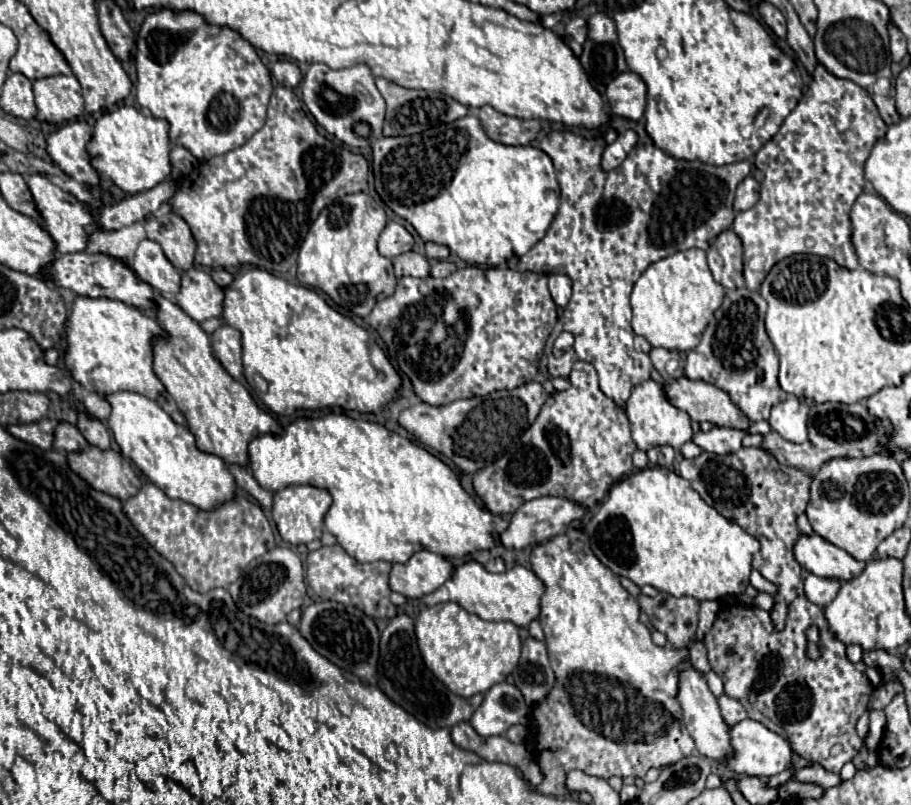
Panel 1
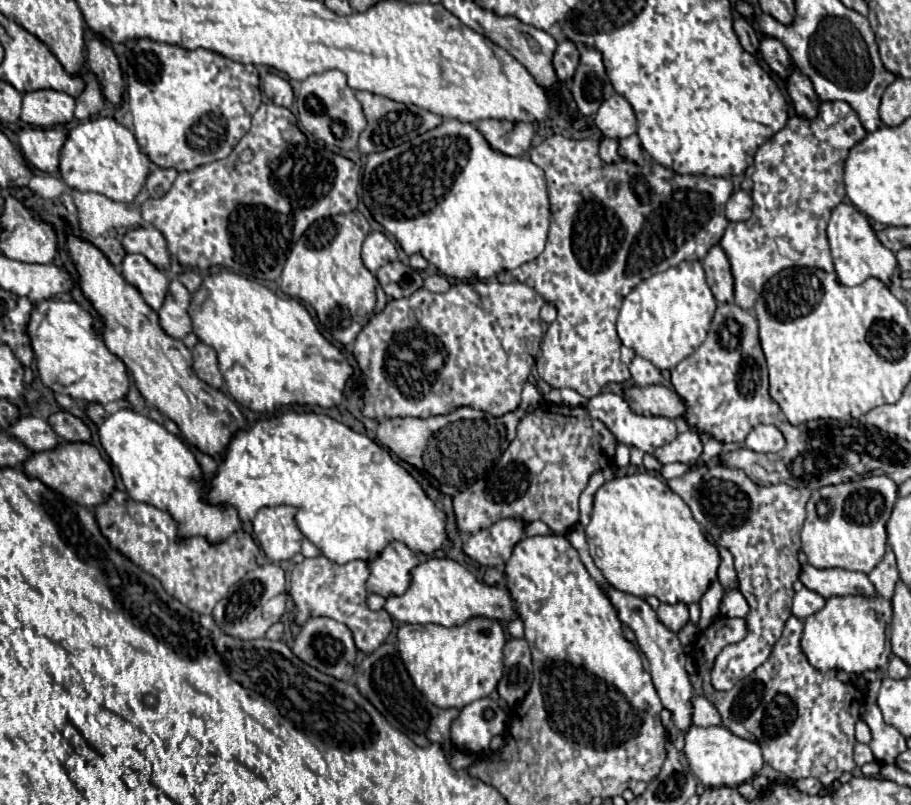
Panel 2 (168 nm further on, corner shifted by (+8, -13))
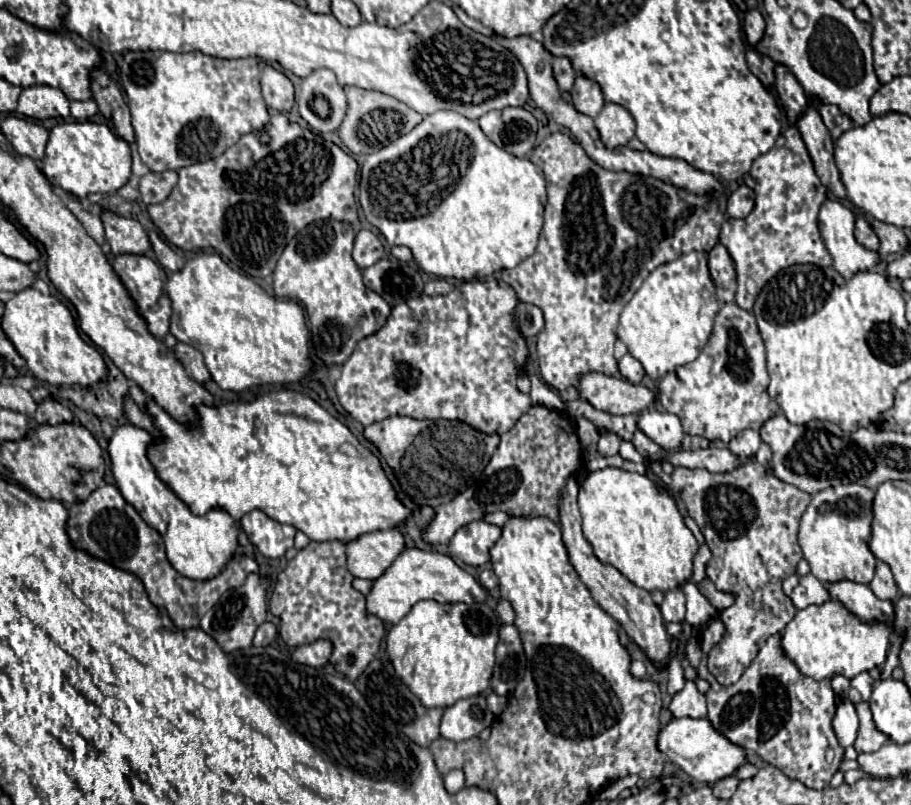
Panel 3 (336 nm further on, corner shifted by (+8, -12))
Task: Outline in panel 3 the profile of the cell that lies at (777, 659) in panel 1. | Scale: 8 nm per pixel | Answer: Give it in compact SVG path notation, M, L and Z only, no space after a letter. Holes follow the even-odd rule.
M717 617L701 631L701 667L699 677L709 681L707 719L711 725L735 745L755 751L765 763L781 769L791 779L805 783L811 789L825 789L839 771L845 749L839 745L833 731L833 717L837 711L837 695L831 679L811 679L783 653L781 633L767 639L757 659L749 665L745 675L729 687L719 685L707 671L707 655L721 641L725 633L723 621Z

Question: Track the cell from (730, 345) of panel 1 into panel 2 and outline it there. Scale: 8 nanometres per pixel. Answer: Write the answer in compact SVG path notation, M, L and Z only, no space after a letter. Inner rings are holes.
M721 304L717 306L715 318L707 332L705 342L683 362L679 362L671 370L671 384L673 390L685 400L687 410L683 420L689 428L709 434L719 442L743 442L745 436L757 424L775 424L779 416L779 404L769 396L769 378L767 378L767 364L765 356L757 338L757 318L749 312L739 308L737 304Z

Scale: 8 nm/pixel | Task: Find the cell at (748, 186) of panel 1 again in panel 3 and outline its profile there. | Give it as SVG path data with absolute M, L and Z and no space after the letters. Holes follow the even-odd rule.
M741 185L737 191L731 193L727 201L727 213L729 217L743 219L751 213L751 209L753 209L753 191L747 185Z

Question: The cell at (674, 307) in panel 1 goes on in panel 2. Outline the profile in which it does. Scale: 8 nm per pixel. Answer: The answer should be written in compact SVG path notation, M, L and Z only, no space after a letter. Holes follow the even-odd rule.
M681 262L675 268L653 274L631 290L623 300L623 310L619 310L617 334L627 348L649 360L657 370L671 370L703 344L715 308L717 302L705 282L701 262Z

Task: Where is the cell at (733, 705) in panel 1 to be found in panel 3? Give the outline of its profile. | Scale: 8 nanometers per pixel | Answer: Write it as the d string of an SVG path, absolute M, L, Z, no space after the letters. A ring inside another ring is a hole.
M687 681L683 691L679 691L669 705L671 713L675 717L693 717L693 719L703 719L707 717L707 701L705 695L701 695L695 687L693 681Z

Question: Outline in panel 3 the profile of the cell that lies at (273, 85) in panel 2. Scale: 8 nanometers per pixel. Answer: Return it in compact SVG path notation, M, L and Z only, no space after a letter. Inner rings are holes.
M267 65L261 75L261 89L265 103L275 111L291 111L293 107L293 83L277 69Z

